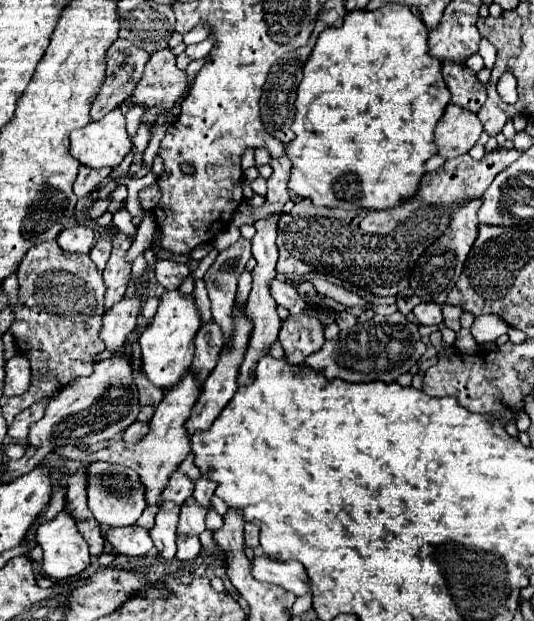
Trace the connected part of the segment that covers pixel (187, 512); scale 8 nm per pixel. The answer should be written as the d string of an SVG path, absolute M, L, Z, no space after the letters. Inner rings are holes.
M194 496L188 498L188 500L180 506L178 534L200 534L200 532L204 532L204 528L206 528L206 524L204 524L206 512L208 512L208 508L206 508L206 506L200 506L200 504L194 500Z

